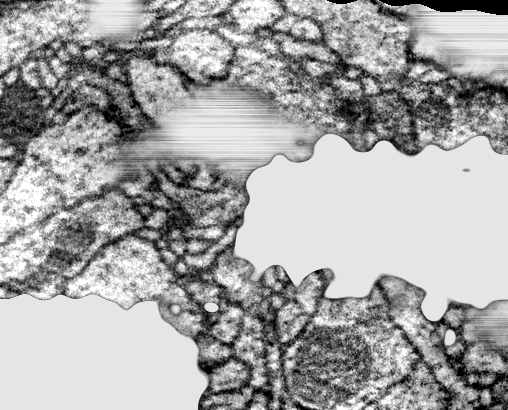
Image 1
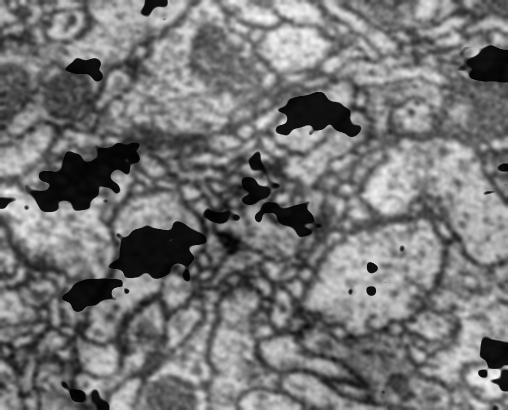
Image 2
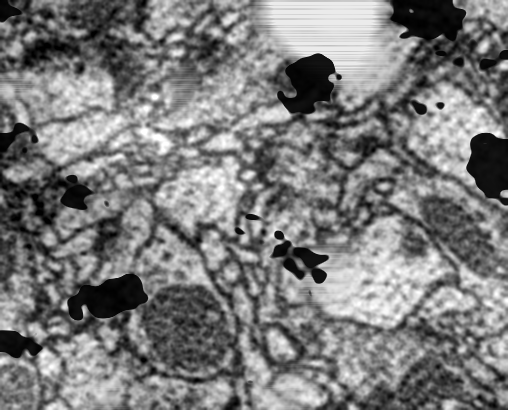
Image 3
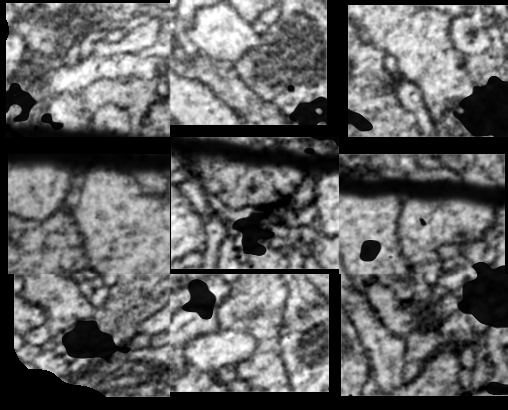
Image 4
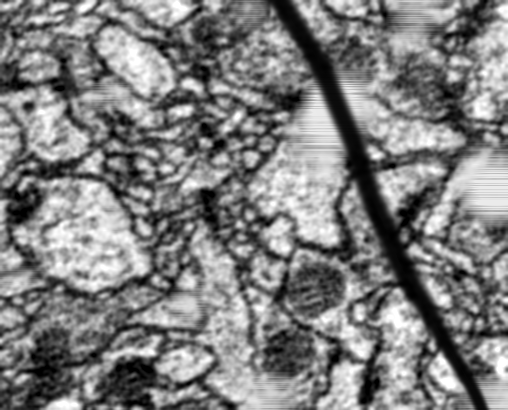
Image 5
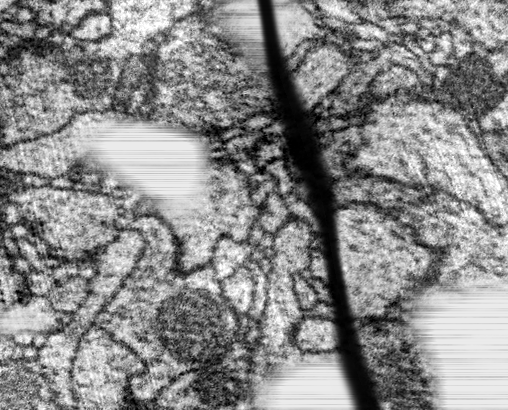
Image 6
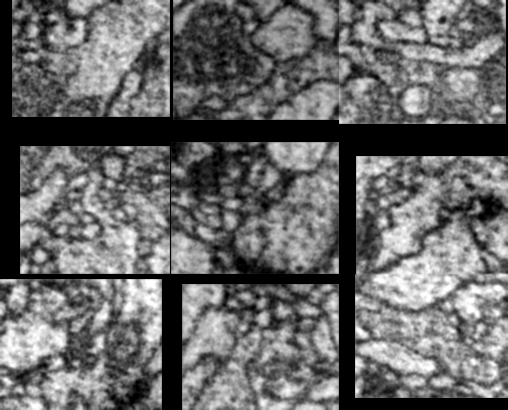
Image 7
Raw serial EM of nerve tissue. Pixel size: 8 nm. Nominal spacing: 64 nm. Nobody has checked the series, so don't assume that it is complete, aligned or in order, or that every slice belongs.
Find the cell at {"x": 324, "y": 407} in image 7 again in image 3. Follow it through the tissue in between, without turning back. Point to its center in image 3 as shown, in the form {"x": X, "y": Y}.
{"x": 296, "y": 389}

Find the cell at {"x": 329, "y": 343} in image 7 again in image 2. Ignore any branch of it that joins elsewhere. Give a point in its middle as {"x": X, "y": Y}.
{"x": 283, "y": 310}

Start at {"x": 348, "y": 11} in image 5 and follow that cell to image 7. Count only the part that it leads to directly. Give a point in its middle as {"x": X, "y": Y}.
{"x": 69, "y": 33}

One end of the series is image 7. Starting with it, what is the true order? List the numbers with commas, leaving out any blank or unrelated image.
7, 4, 2, 5, 6, 1, 3

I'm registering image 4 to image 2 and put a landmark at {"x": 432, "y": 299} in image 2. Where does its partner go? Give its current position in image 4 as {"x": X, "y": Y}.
{"x": 84, "y": 261}

